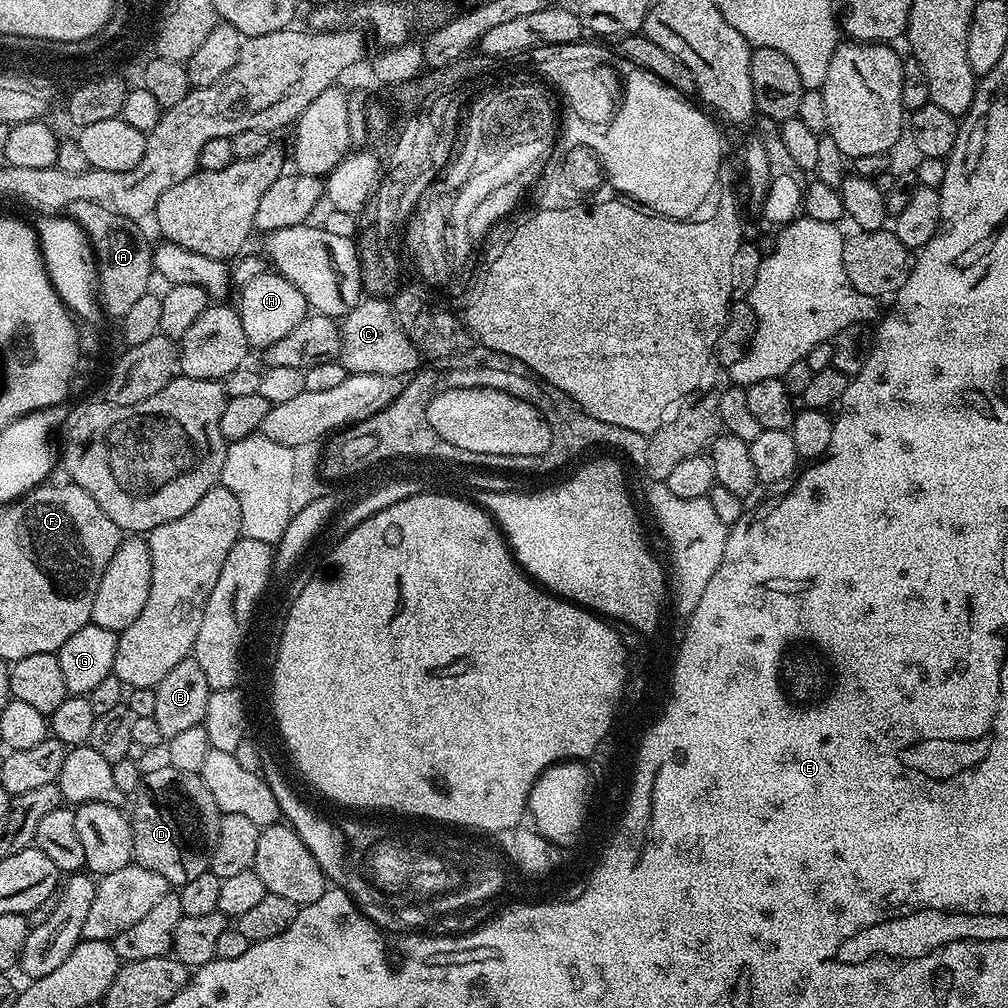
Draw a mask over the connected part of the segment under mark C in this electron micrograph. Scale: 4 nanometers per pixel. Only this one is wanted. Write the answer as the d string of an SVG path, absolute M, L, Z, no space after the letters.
M361 299L360 304L354 306L354 310L350 310L348 315L343 317L340 337L342 346L338 359L350 374L369 372L385 378L404 378L421 367L422 353L396 321L396 313L387 299Z

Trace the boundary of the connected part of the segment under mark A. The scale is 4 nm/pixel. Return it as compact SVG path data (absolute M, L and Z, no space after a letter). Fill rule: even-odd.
M89 200L70 202L70 206L66 209L66 216L85 232L96 256L100 307L113 318L124 316L138 303L138 298L142 298L142 294L146 294L153 287L153 245L151 243L148 245L147 238L140 233L139 223L126 219L122 214L98 202Z

